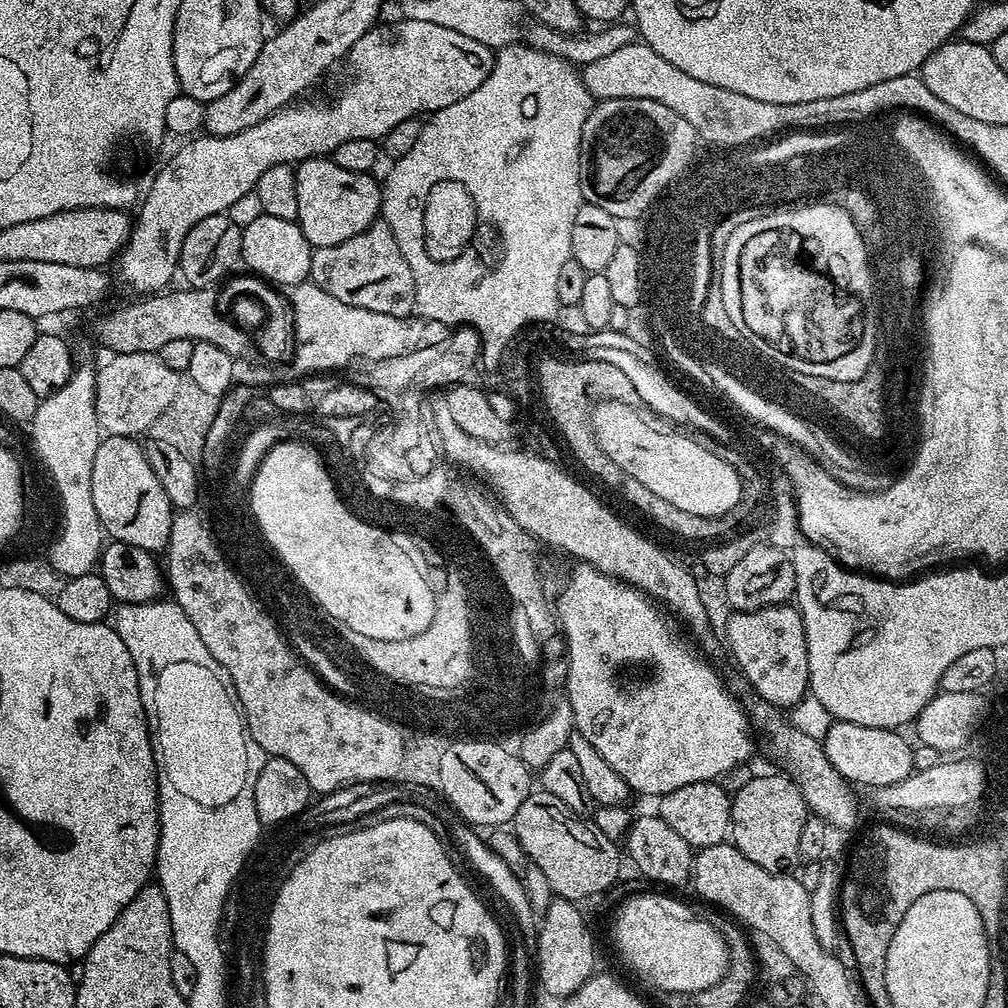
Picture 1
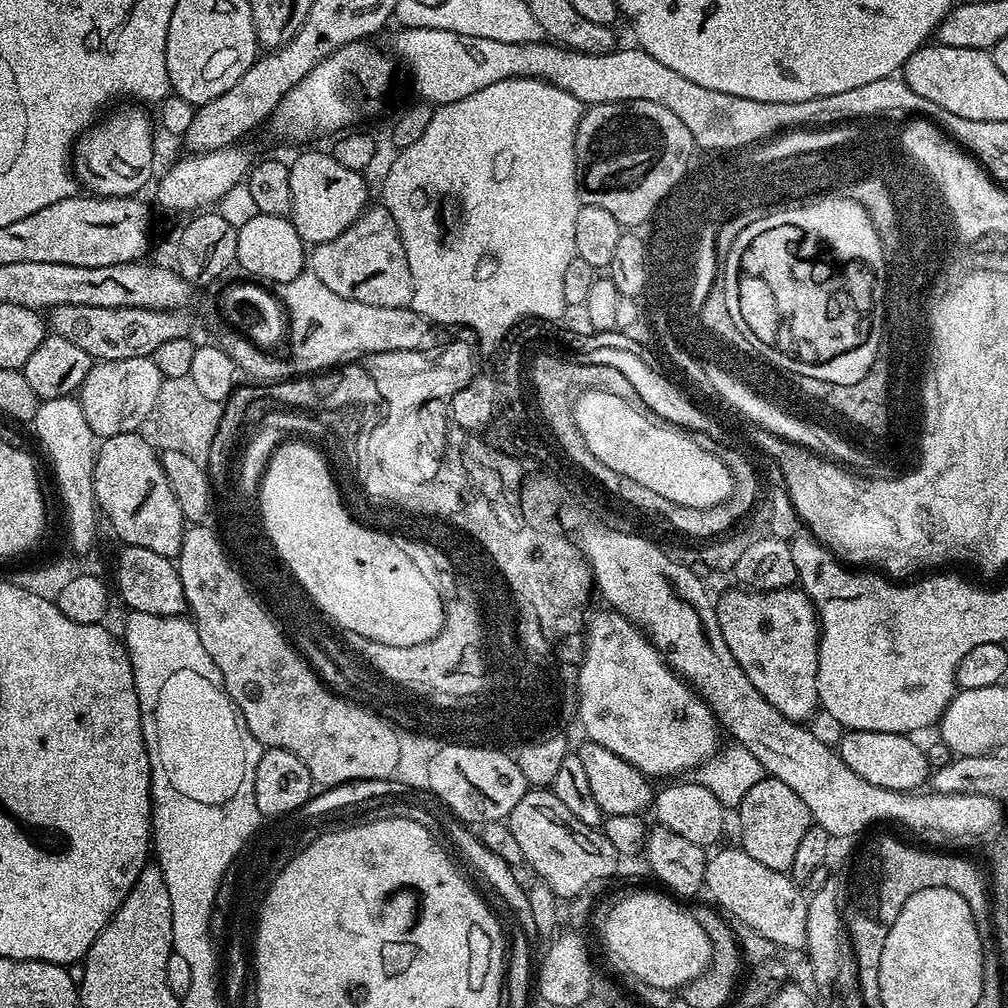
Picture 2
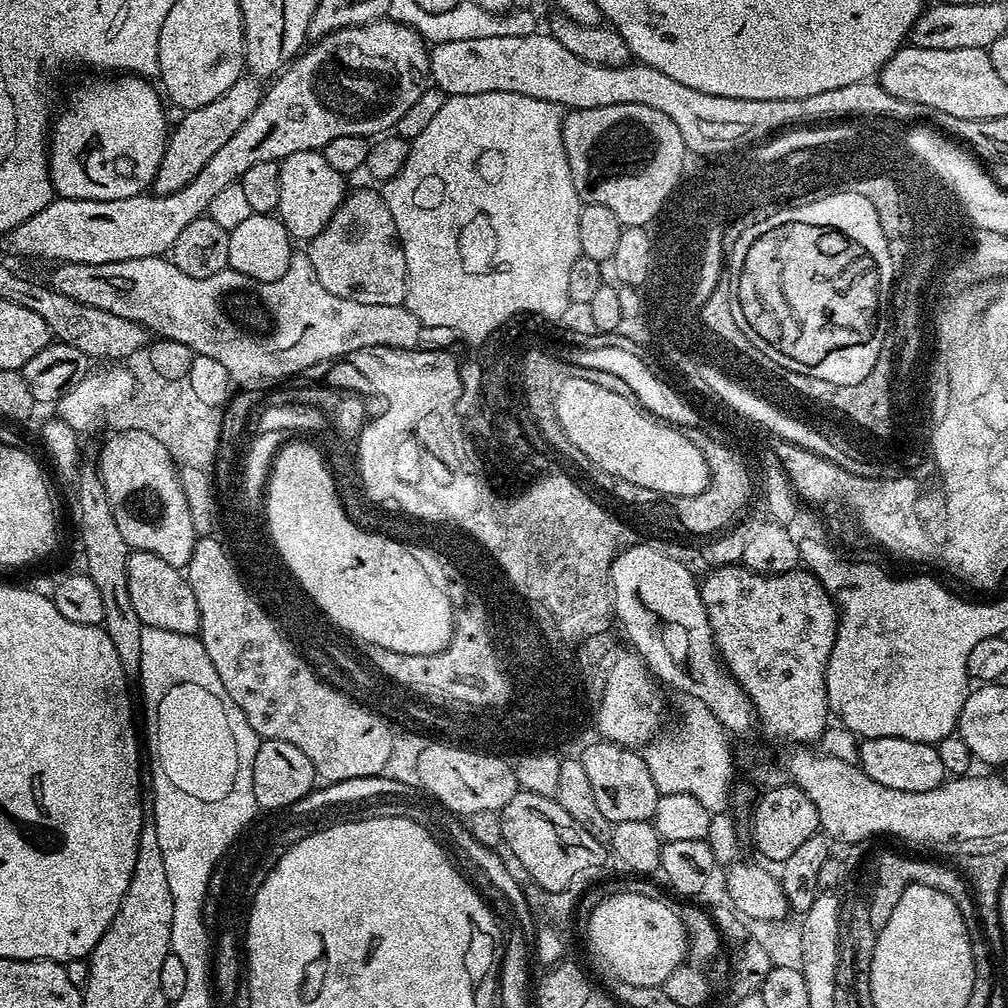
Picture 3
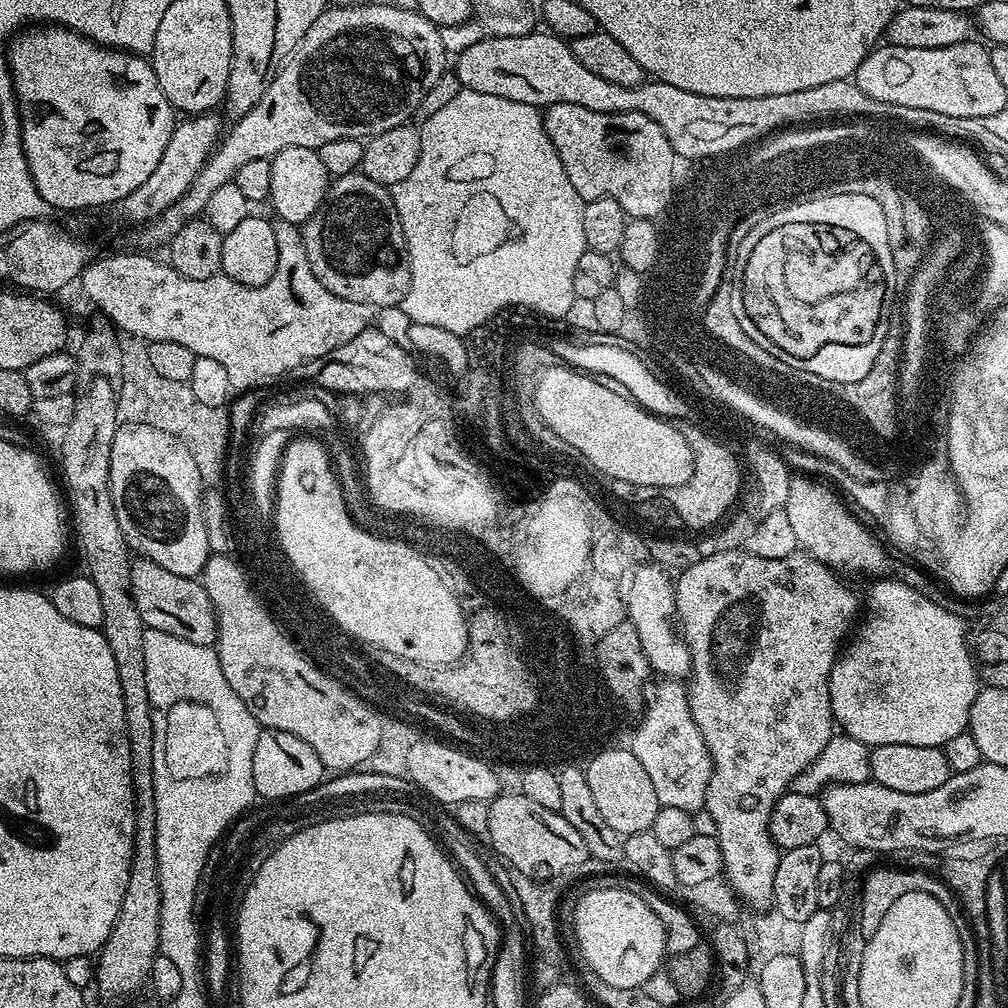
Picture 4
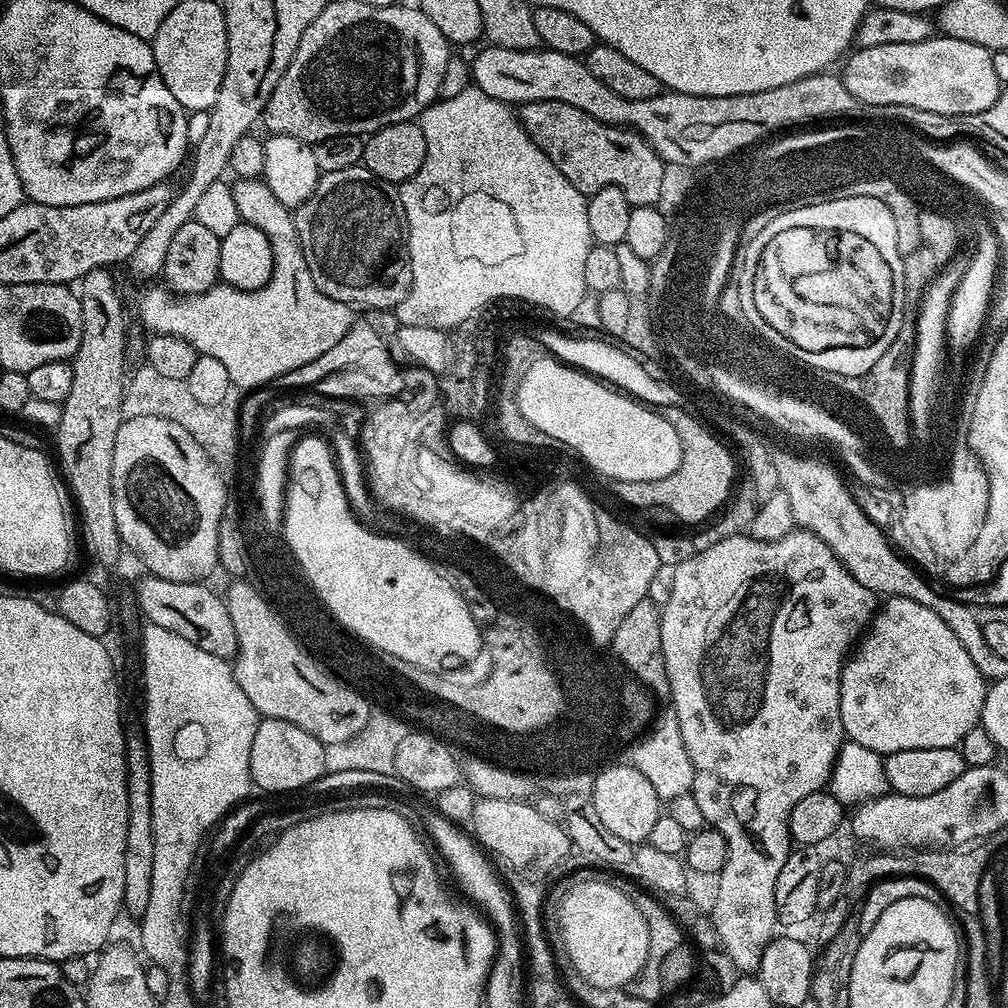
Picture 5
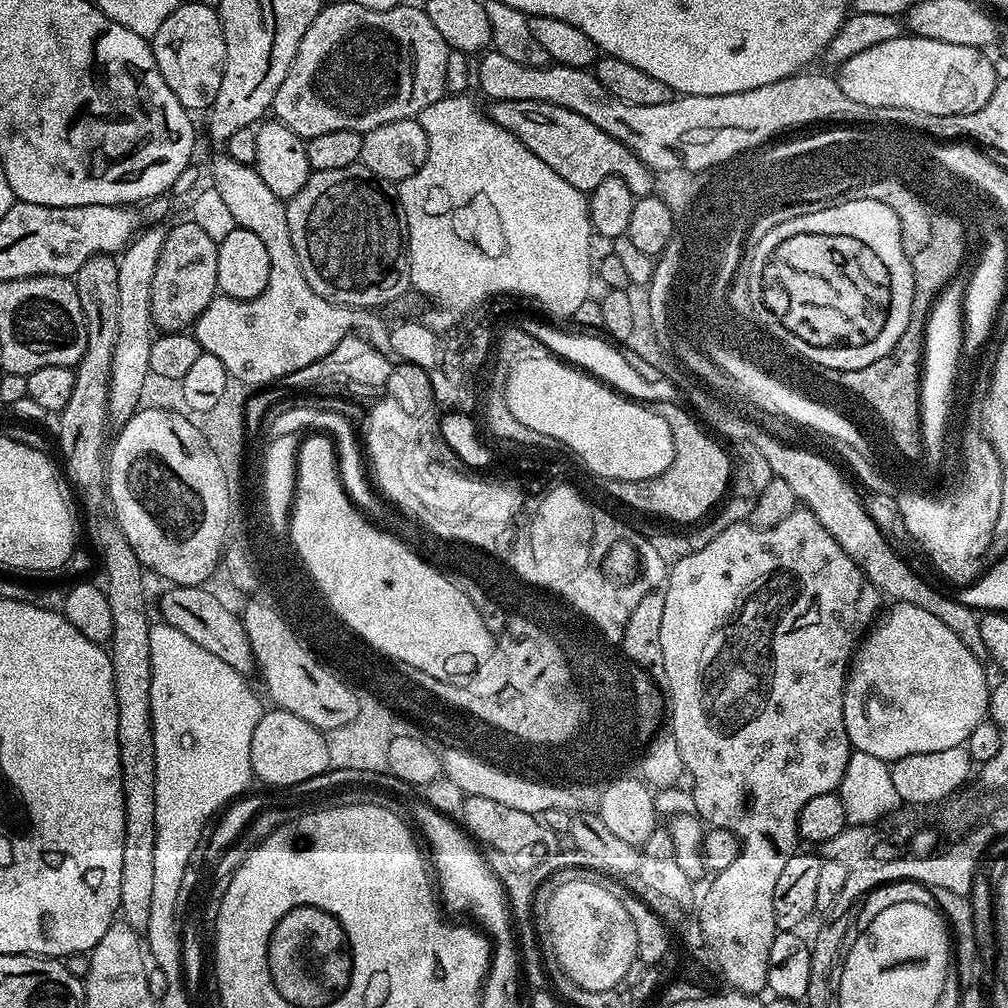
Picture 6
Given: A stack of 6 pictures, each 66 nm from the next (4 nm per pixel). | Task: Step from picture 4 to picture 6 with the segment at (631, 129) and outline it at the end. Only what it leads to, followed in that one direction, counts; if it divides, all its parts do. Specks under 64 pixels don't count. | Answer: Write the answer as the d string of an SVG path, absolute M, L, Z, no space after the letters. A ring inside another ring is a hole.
M493 100L487 106L487 115L492 123L514 134L514 138L538 154L550 170L562 174L562 178L566 178L579 192L590 194L610 175L624 180L630 178L632 184L636 184L638 170L632 170L632 160L636 155L622 142L606 134L606 130L598 130L598 126L594 126L583 112L548 104L545 100Z

